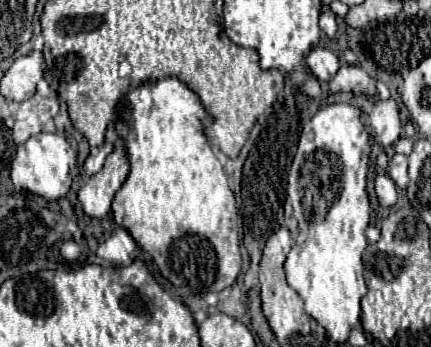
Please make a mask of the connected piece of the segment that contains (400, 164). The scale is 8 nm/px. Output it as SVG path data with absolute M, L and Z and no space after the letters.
M395 153L389 161L389 177L397 183L397 187L401 189L407 189L407 183L409 183L409 177L407 177L407 167L409 167L409 159L407 155L401 155L401 153Z

